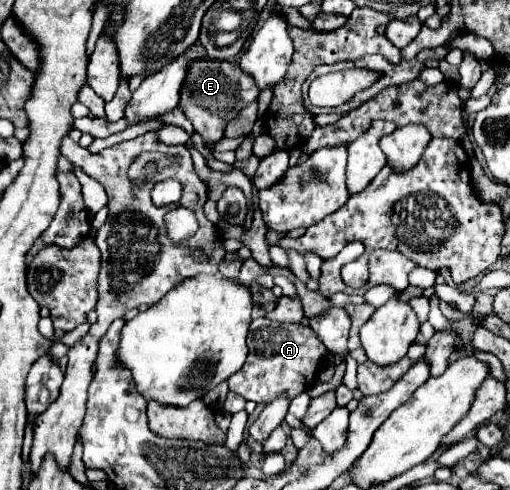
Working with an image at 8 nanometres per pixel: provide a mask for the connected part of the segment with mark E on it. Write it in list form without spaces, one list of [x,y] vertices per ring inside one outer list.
[[[206,59],[190,67],[178,105],[184,109],[186,117],[192,121],[196,133],[204,139],[204,143],[216,145],[224,137],[224,125],[236,117],[244,105],[258,99],[258,93],[260,91],[254,83],[254,77],[246,75],[246,71],[242,71],[236,63]]]

